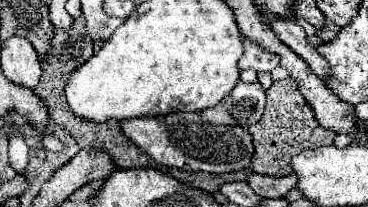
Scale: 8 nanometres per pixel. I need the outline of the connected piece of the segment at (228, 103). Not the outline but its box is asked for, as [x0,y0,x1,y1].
[201,82,265,128]

